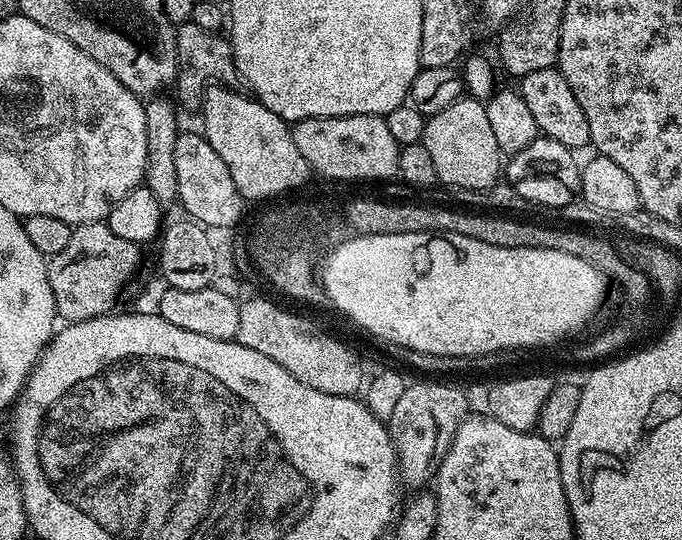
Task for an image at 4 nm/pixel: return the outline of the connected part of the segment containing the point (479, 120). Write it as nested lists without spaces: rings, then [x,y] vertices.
[[[461,98],[427,117],[422,142],[430,154],[430,162],[434,162],[437,181],[441,185],[449,184],[449,189],[483,192],[501,179],[502,153],[490,131],[490,118],[486,118],[484,104],[479,100]]]

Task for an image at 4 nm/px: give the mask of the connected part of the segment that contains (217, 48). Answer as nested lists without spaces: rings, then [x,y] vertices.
[[[191,22],[179,25],[176,32],[176,52],[174,48],[174,59],[176,62],[176,79],[174,89],[179,107],[199,109],[204,102],[204,93],[219,82],[229,90],[241,87],[242,81],[240,71],[236,68],[234,54],[232,53],[232,42],[227,35],[220,36],[219,31],[207,32],[202,26]]]

